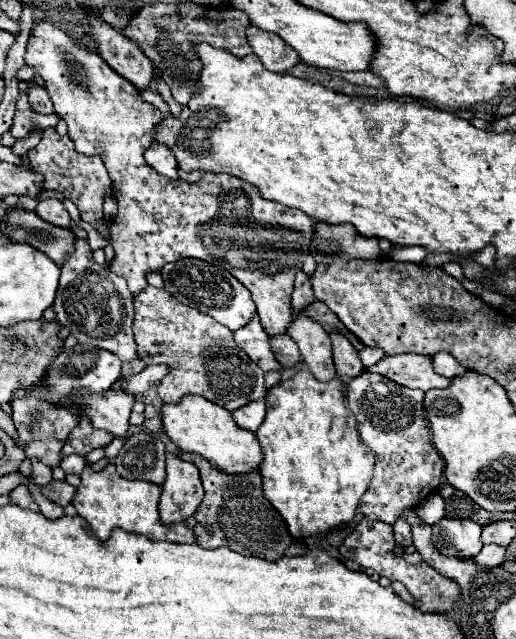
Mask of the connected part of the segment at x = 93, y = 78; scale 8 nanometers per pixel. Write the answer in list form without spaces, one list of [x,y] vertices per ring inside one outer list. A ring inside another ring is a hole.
[[[40,22],[34,26],[26,48],[26,64],[38,70],[44,80],[44,88],[50,94],[54,110],[68,124],[68,136],[74,140],[76,150],[86,156],[100,156],[106,164],[106,170],[112,180],[112,194],[118,202],[118,214],[110,222],[112,244],[116,250],[114,260],[110,262],[110,270],[122,276],[128,282],[130,292],[136,296],[140,290],[148,286],[146,276],[150,272],[160,272],[166,262],[176,262],[180,258],[198,258],[204,262],[212,262],[222,270],[228,270],[236,276],[250,292],[256,302],[256,312],[264,330],[274,334],[284,334],[290,320],[290,294],[294,286],[296,272],[302,270],[302,262],[310,256],[310,242],[316,228],[316,218],[308,218],[308,214],[276,204],[272,200],[262,198],[256,186],[230,176],[230,174],[204,174],[200,182],[184,182],[170,180],[156,174],[144,160],[144,152],[152,144],[152,128],[162,118],[160,110],[140,98],[140,92],[126,80],[120,78],[102,58],[100,54],[86,48],[80,40],[70,38],[62,30],[50,26],[48,22]],[[264,226],[288,228],[288,230],[264,230]]]

